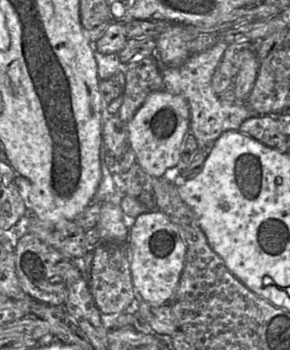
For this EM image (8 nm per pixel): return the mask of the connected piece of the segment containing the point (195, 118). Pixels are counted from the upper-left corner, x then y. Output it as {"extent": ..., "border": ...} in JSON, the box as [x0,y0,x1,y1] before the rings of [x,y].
{"extent":[161,42,266,149],"border":[[[219,42],[215,44],[210,49],[199,53],[191,55],[185,63],[178,67],[161,67],[161,74],[163,78],[163,89],[167,92],[179,95],[183,97],[190,111],[190,132],[196,138],[198,148],[199,149],[209,149],[212,147],[214,142],[221,136],[222,133],[229,130],[238,130],[240,125],[247,119],[254,116],[266,116],[266,115],[258,115],[250,110],[244,102],[235,103],[226,103],[219,98],[213,88],[212,88],[212,77],[214,72],[216,71],[219,63],[221,62],[224,53],[229,44],[226,42]]]}

